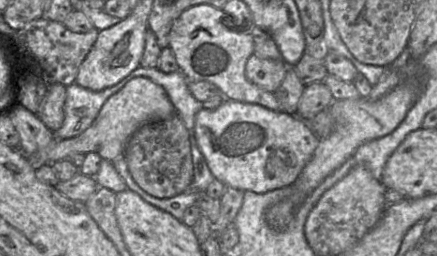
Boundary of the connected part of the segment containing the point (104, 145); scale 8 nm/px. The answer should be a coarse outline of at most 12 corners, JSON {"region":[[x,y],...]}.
{"region":[[135,77],[91,126],[24,156],[35,169],[76,153],[112,162],[137,129],[176,109],[162,86]]}

